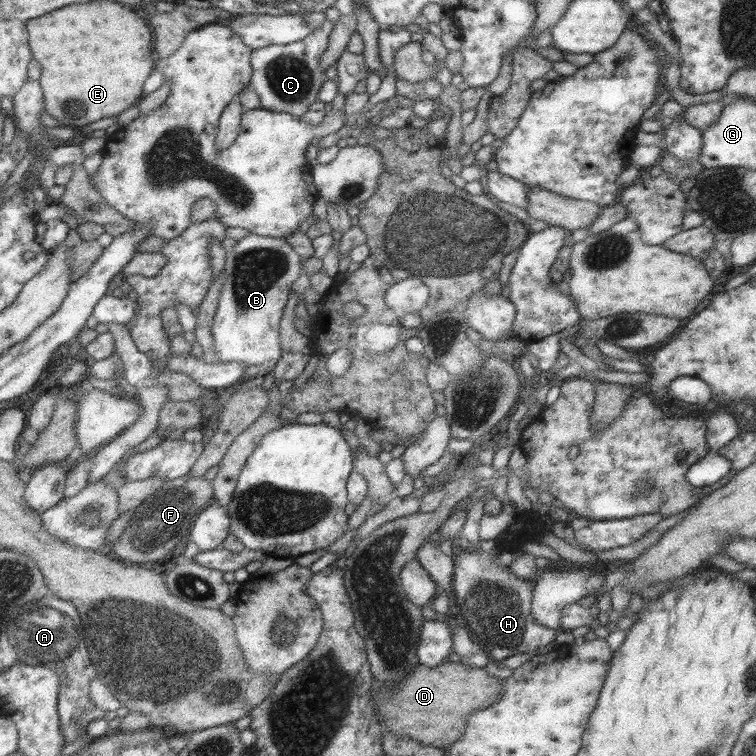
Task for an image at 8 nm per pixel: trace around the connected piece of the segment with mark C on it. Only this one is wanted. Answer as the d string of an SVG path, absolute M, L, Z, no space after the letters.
M325 20L319 29L299 41L251 50L252 73L248 87L257 94L261 109L283 112L299 118L318 100L319 87L325 79L324 70L319 68L319 57L327 49L328 36L333 26L333 22Z

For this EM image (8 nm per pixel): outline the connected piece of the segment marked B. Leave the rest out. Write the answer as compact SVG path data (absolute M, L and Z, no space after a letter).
M248 233L226 253L225 278L210 326L216 362L244 364L240 381L271 373L281 356L279 325L291 284L297 280L300 256L283 237Z

